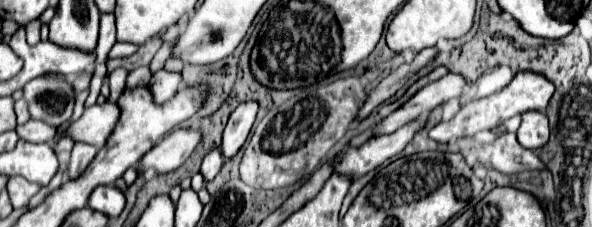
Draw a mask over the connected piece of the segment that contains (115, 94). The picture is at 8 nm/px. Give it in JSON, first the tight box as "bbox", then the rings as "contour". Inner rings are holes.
{"bbox":[108,68,128,102],"contour":[[[116,68],[110,76],[108,76],[108,84],[110,84],[110,100],[116,102],[120,98],[120,92],[126,86],[126,78],[128,78],[128,70],[124,68]]]}

